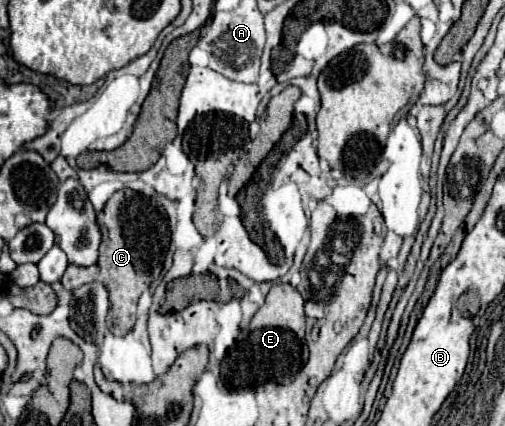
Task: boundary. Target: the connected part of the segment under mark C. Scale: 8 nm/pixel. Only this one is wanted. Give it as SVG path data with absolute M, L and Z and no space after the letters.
M118 189L104 205L100 213L96 213L98 225L106 231L106 241L100 245L100 259L98 259L98 273L96 279L108 287L110 293L110 319L108 329L114 335L126 335L136 321L136 303L142 291L160 275L164 255L170 243L170 229L168 219L156 207L156 203L130 189Z

